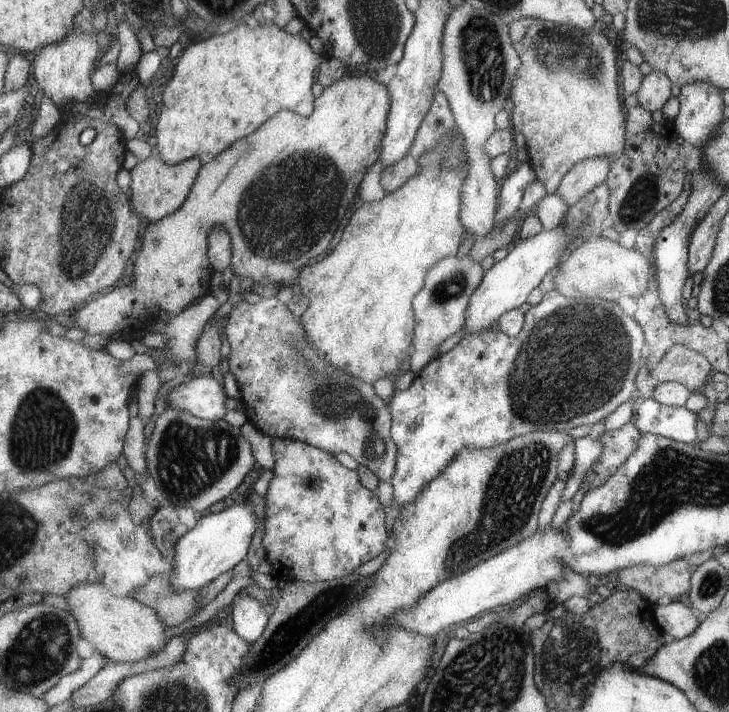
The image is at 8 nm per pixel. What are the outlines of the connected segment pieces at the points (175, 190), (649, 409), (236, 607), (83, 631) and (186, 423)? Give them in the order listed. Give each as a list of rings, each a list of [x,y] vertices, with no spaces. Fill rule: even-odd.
[[[154,153],[144,160],[139,160],[129,171],[131,206],[149,223],[177,211],[185,202],[202,166],[203,160],[198,160],[197,155],[174,165],[165,164]]]
[[[645,399],[635,413],[635,422],[633,426],[640,433],[653,433],[657,436],[670,438],[682,443],[693,444],[696,437],[697,414],[690,412],[685,407],[670,407],[659,404],[655,399]]]
[[[237,593],[232,599],[232,617],[234,631],[243,640],[256,641],[262,633],[268,619],[269,608],[263,602],[255,600],[247,593]]]
[[[98,582],[78,584],[62,597],[67,602],[68,613],[75,619],[81,638],[89,642],[109,662],[138,661],[157,652],[167,642],[163,638],[165,625],[152,608],[129,596],[113,596]]]
[[[167,406],[157,416],[153,431],[145,442],[144,457],[146,474],[162,491],[164,503],[176,509],[186,506],[195,512],[226,498],[256,462],[251,445],[237,427],[230,426],[222,418],[218,421],[198,419]]]

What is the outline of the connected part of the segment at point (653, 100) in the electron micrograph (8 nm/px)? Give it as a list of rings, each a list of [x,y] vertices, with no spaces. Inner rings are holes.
[[[653,71],[642,77],[642,81],[635,92],[638,104],[652,113],[660,110],[671,96],[669,93],[671,82],[662,72]]]

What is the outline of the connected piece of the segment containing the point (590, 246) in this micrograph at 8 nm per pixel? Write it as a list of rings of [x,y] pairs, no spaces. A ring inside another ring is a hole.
[[[609,238],[585,240],[573,248],[569,256],[557,264],[557,273],[553,279],[554,289],[570,299],[603,298],[615,302],[621,296],[639,296],[647,288],[647,278],[653,276],[653,268],[643,254],[631,248],[621,248]],[[617,296],[617,298],[615,298]]]

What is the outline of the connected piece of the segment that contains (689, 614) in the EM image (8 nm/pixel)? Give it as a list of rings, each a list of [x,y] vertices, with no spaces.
[[[677,600],[667,605],[653,605],[654,620],[671,639],[682,639],[698,627],[695,611]]]

